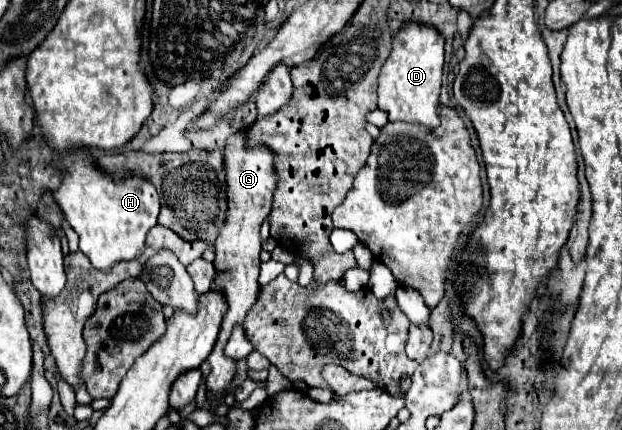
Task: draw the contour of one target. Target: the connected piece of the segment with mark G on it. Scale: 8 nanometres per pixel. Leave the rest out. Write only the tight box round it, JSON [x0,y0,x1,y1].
[207,131,277,401]

